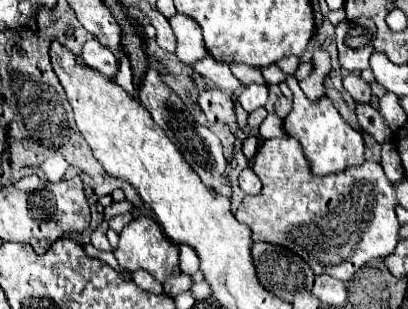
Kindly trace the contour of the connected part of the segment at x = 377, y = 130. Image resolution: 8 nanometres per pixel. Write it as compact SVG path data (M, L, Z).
M355 103L355 111L357 111L359 125L367 133L371 133L377 139L377 143L385 143L391 137L391 129L383 123L383 117L377 109L373 109L371 105L365 105L365 103Z

